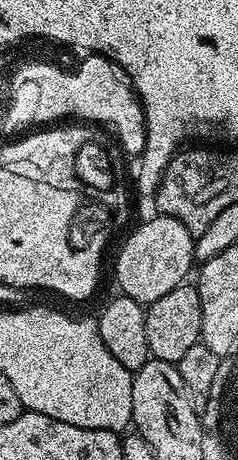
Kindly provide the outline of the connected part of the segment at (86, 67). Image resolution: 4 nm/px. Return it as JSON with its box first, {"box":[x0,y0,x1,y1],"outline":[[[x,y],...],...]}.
{"box":[29,54,146,157],"outline":[[[88,54],[81,65],[72,69],[60,67],[53,73],[54,62],[45,61],[45,69],[37,69],[37,77],[45,77],[45,101],[37,101],[29,113],[37,117],[37,127],[49,125],[63,117],[81,117],[87,121],[107,125],[115,131],[122,149],[133,157],[139,157],[146,146],[145,112],[140,96],[129,78],[109,57]]]}

